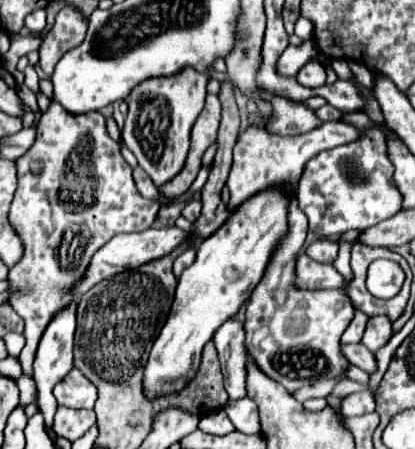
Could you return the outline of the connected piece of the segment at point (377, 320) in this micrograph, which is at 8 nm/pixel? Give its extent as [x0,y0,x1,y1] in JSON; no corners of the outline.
[362,315,394,353]

